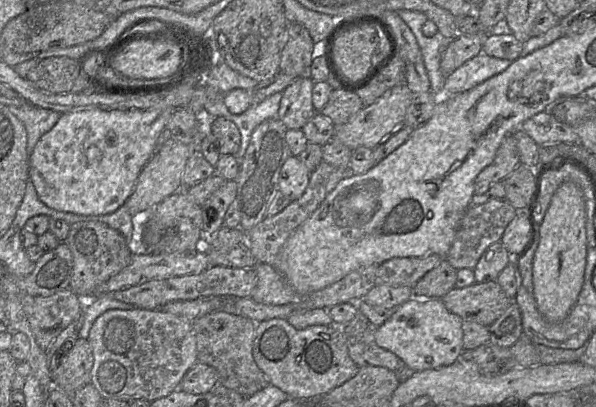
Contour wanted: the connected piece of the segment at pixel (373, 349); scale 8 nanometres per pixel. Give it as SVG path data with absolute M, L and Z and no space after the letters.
M362 313L342 326L347 340L349 356L359 367L377 366L391 370L399 380L404 382L413 373L394 353L380 347L375 341L377 326L372 324Z

